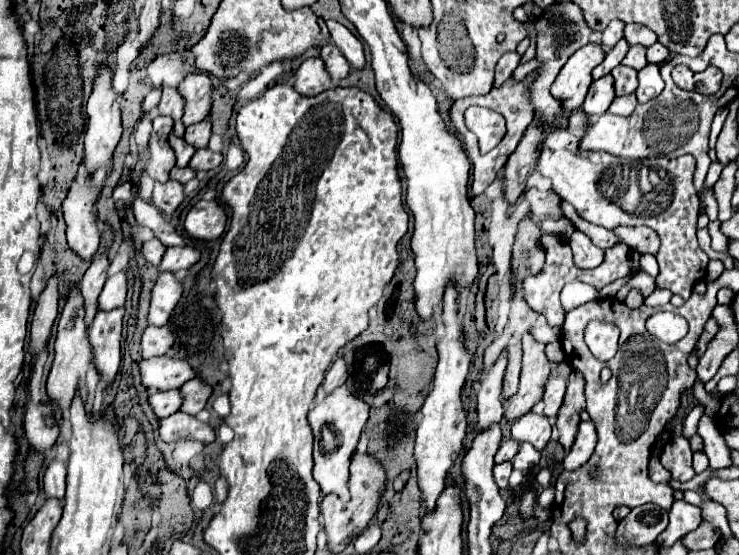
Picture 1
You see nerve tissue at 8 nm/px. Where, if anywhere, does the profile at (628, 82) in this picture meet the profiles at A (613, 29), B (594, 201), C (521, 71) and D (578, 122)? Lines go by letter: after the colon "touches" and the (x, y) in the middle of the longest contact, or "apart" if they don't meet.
A: apart
B: apart
C: apart
D: apart

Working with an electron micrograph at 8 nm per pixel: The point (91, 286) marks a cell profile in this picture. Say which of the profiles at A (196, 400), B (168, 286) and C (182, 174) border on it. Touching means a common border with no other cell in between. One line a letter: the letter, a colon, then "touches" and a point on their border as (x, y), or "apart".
A: apart
B: apart
C: apart

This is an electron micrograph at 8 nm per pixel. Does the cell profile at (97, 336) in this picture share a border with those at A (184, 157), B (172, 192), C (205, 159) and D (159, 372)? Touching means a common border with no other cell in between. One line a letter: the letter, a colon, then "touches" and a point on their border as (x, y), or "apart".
A: apart
B: apart
C: apart
D: apart

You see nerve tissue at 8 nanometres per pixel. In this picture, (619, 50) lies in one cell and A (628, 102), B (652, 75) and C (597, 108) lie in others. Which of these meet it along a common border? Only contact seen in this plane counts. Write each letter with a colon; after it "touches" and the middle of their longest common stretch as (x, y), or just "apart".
A: apart
B: apart
C: touches (601, 77)

